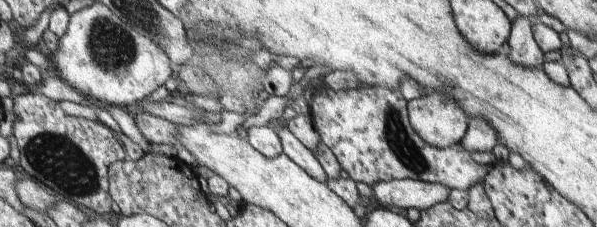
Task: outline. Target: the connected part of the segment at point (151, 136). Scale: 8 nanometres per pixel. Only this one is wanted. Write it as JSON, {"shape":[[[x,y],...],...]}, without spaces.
{"shape":[[[140,112],[137,113],[135,124],[150,144],[165,144],[178,147],[178,125],[167,121],[167,119],[155,115]]]}

